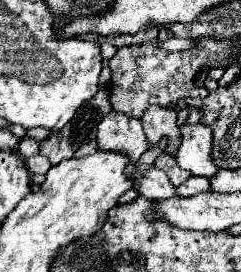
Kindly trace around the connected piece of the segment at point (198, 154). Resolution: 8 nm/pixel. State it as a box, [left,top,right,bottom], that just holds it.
[176,123,218,177]

